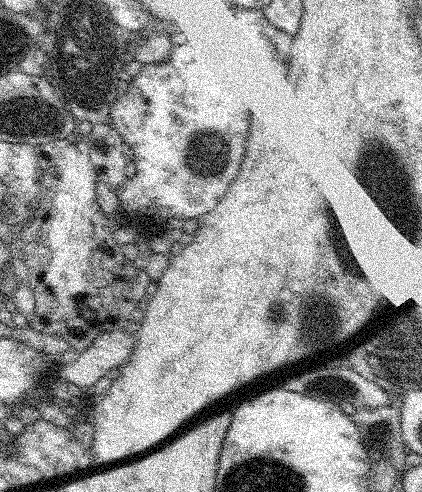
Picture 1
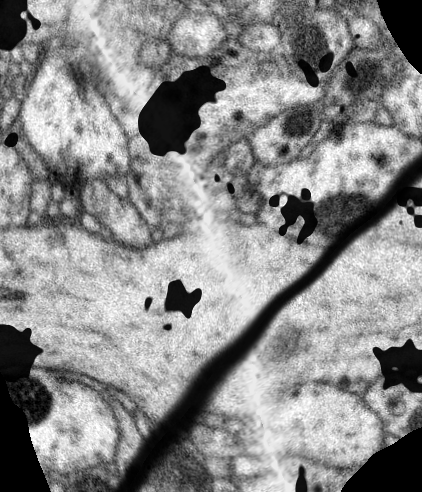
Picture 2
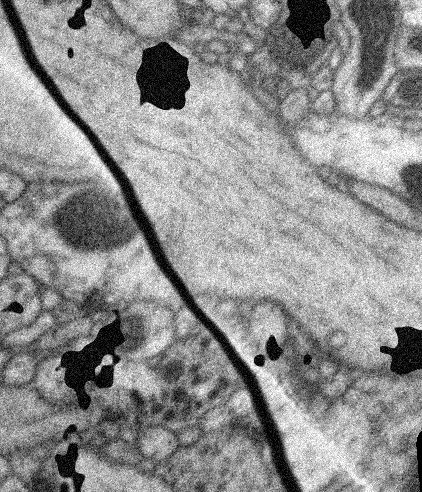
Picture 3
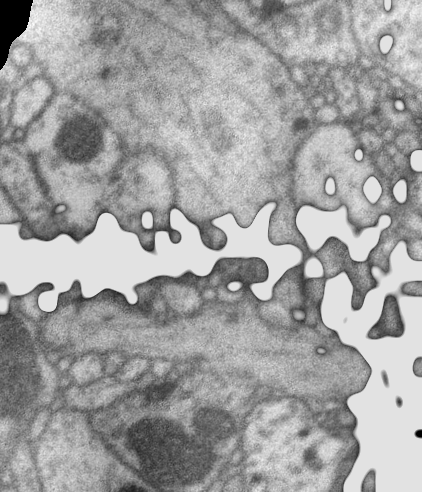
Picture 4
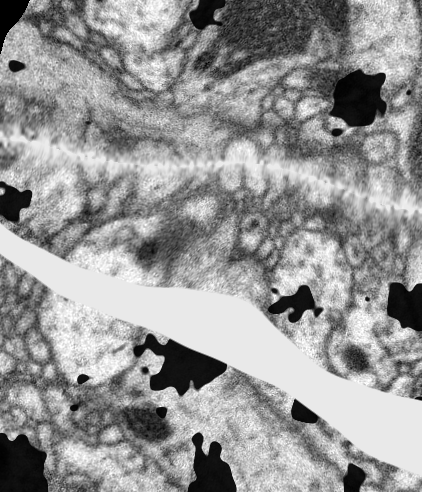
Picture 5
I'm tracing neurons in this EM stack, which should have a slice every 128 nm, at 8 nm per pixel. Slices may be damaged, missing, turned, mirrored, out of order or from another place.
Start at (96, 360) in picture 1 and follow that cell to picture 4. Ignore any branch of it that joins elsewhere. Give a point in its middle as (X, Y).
(281, 305)

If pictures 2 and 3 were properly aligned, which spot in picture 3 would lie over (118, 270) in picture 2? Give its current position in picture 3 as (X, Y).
(299, 300)

